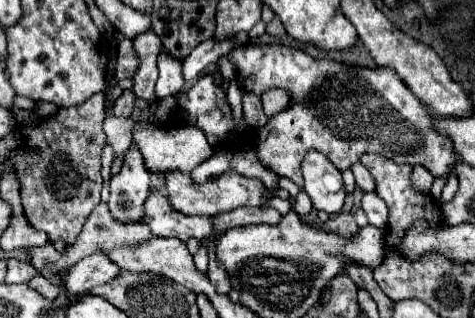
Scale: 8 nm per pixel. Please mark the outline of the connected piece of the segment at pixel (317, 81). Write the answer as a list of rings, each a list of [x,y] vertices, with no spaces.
[[[235,45],[235,49],[227,55],[229,61],[237,69],[237,81],[239,87],[245,93],[263,95],[271,89],[285,89],[291,97],[289,107],[279,111],[273,119],[269,119],[267,127],[257,133],[255,151],[257,157],[273,169],[275,173],[289,177],[301,187],[301,173],[299,165],[303,161],[303,155],[309,149],[317,149],[329,157],[329,161],[345,171],[351,169],[353,163],[361,159],[365,153],[379,153],[389,157],[395,163],[409,163],[409,165],[423,165],[427,167],[435,177],[447,175],[449,167],[455,165],[455,153],[447,137],[439,137],[431,121],[427,117],[427,109],[421,105],[419,99],[403,85],[401,77],[391,67],[359,67],[359,65],[347,65],[343,61],[333,59],[313,59],[305,49],[295,49],[287,45]]]

